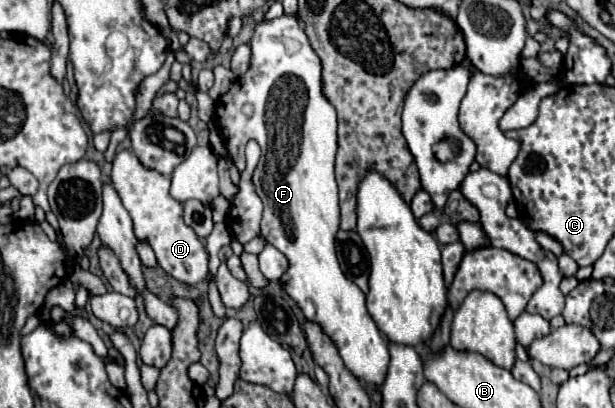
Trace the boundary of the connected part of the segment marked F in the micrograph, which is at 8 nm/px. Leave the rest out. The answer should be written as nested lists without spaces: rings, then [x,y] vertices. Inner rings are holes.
[[[281,16],[271,22],[259,22],[249,46],[253,50],[249,70],[239,76],[229,92],[223,94],[215,104],[219,130],[227,144],[229,156],[239,172],[245,164],[245,144],[249,140],[257,140],[261,146],[261,160],[257,170],[253,172],[255,192],[261,196],[263,202],[261,236],[277,250],[281,250],[289,260],[289,270],[281,278],[285,282],[285,292],[301,308],[303,316],[309,322],[321,324],[321,330],[333,340],[333,344],[337,344],[345,368],[359,382],[367,382],[379,388],[385,382],[385,372],[389,368],[389,344],[365,308],[365,294],[357,288],[357,284],[345,278],[335,254],[335,234],[339,230],[339,200],[333,172],[337,152],[337,114],[331,102],[321,92],[319,56],[309,46],[309,40],[297,18],[291,16]],[[289,162],[295,162],[291,170]]]

